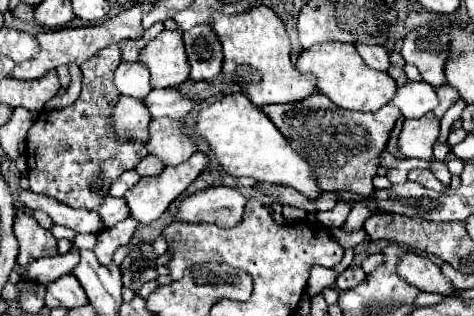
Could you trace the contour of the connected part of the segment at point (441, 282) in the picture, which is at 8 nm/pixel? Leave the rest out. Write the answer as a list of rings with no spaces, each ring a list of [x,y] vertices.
[[[407,252],[401,258],[397,270],[403,280],[411,282],[413,286],[417,286],[423,292],[433,292],[433,294],[441,294],[441,296],[451,296],[457,292],[457,288],[453,288],[453,284],[449,284],[445,280],[445,276],[441,274],[441,268],[421,254]]]

